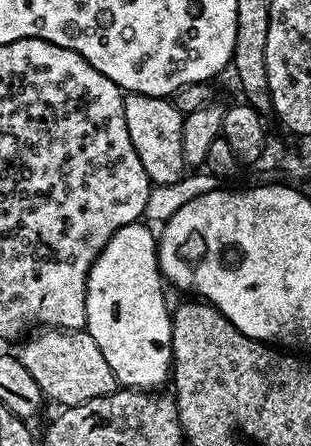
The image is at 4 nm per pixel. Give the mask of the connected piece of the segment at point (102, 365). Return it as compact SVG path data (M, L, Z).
M43 328L35 334L20 350L17 356L25 368L29 368L33 380L41 388L48 399L60 402L60 407L66 408L85 404L97 396L112 394L117 389L113 376L113 368L109 368L105 356L101 356L101 348L97 348L97 340L89 336L86 329L56 330Z

